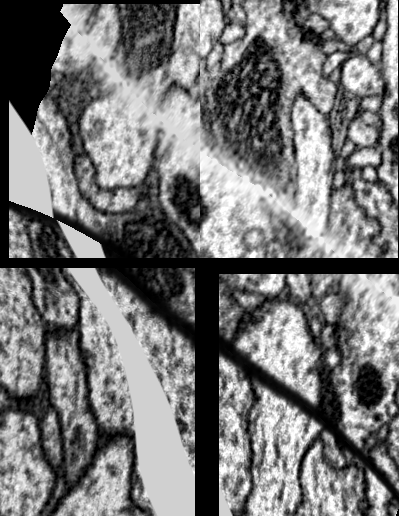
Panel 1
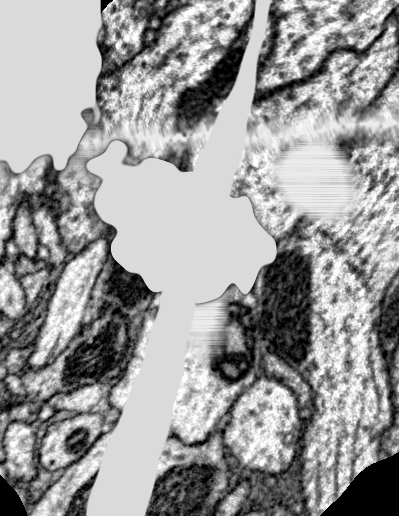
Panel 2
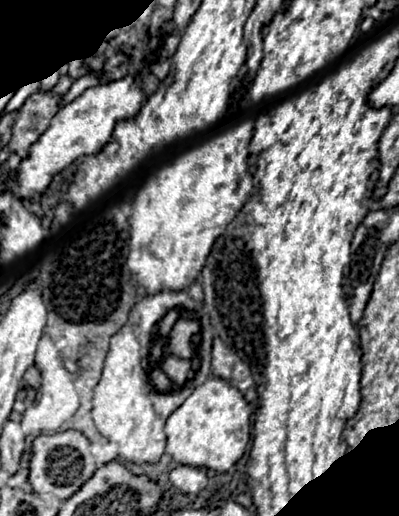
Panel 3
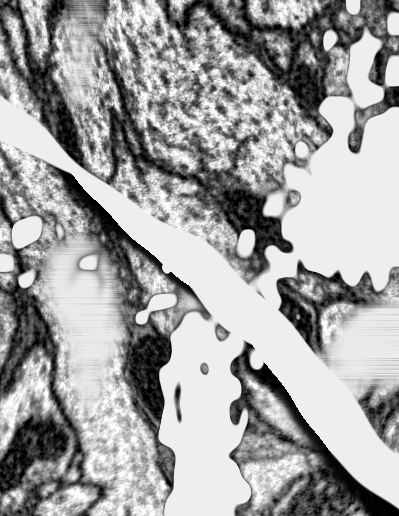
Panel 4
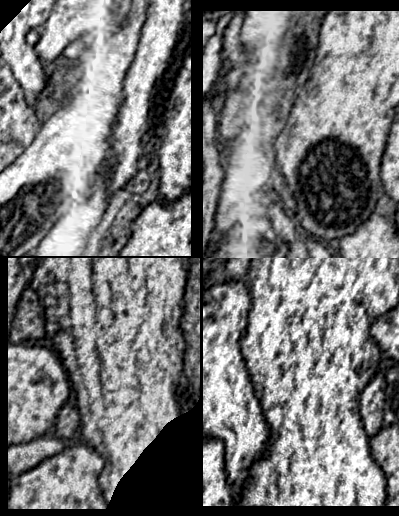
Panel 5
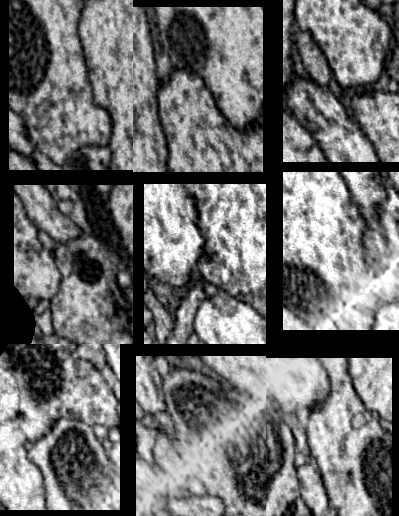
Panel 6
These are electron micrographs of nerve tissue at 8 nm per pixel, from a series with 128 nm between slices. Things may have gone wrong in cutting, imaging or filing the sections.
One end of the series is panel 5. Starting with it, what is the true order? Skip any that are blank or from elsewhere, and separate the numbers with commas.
5, 4, 3, 2, 1, 6

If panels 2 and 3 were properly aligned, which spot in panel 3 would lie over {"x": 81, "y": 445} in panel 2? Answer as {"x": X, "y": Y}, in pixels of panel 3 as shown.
{"x": 79, "y": 460}

